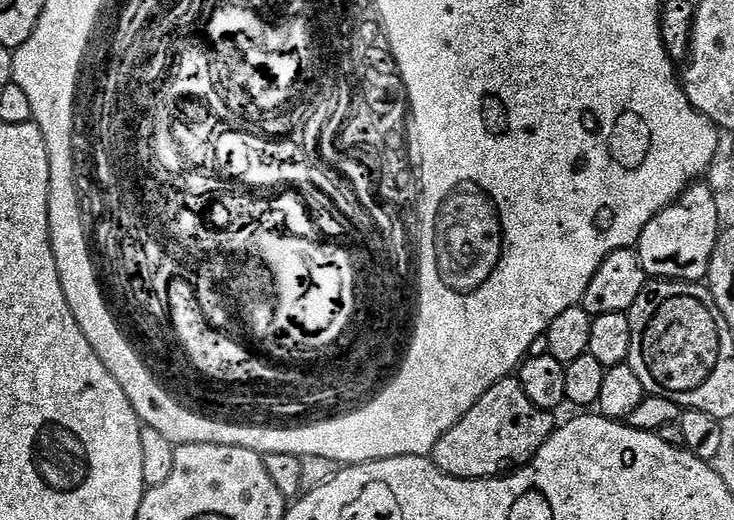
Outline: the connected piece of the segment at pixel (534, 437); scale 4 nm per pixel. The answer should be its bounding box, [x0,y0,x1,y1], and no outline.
[430,379,558,480]

